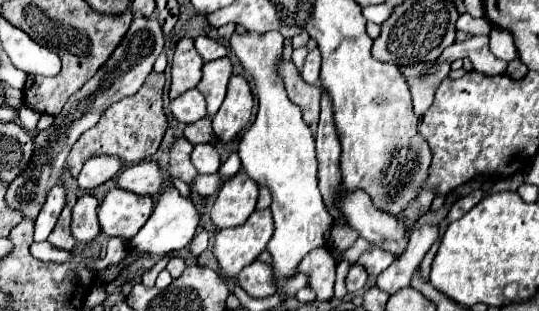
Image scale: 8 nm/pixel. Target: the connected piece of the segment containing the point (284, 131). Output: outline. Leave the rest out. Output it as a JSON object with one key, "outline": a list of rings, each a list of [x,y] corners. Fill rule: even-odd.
{"outline":[[[235,31],[229,45],[245,71],[253,75],[259,93],[257,117],[239,141],[239,157],[247,175],[259,185],[265,185],[273,197],[269,209],[273,213],[275,231],[267,243],[267,251],[273,257],[273,283],[279,285],[279,281],[297,275],[297,267],[309,251],[327,243],[333,223],[317,187],[315,137],[303,121],[299,107],[287,99],[283,81],[277,75],[277,59],[281,59],[283,53],[283,37],[277,31],[263,35]]]}

